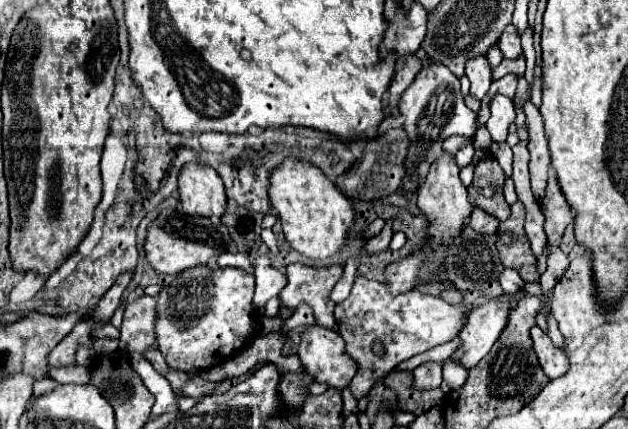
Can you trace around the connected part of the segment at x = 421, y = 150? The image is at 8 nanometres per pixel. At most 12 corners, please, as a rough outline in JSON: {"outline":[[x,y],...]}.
{"outline":[[425,63],[401,97],[419,181],[451,135],[473,135],[459,79]]}

